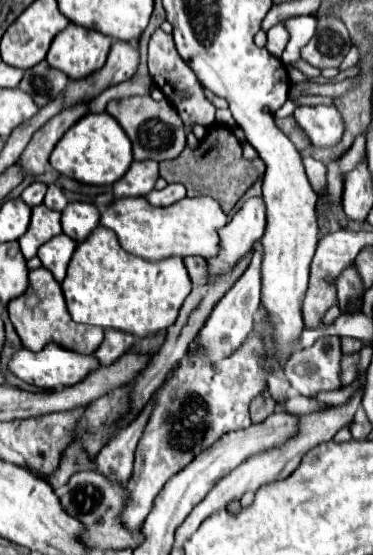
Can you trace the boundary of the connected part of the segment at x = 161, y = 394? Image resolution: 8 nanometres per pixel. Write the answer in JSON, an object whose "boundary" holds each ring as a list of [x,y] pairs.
{"boundary":[[[252,333],[232,357],[212,365],[188,353],[156,391],[156,405],[138,443],[134,473],[128,481],[130,501],[122,513],[128,529],[140,529],[164,483],[184,469],[200,451],[208,449],[224,433],[252,425],[248,405],[266,385],[266,373],[260,367],[260,349],[260,339]]]}

